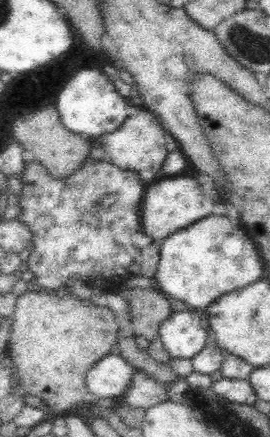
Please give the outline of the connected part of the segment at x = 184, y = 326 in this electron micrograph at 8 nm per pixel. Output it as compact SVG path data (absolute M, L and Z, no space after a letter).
M197 312L171 313L159 326L159 338L171 358L191 359L205 347L207 330Z

